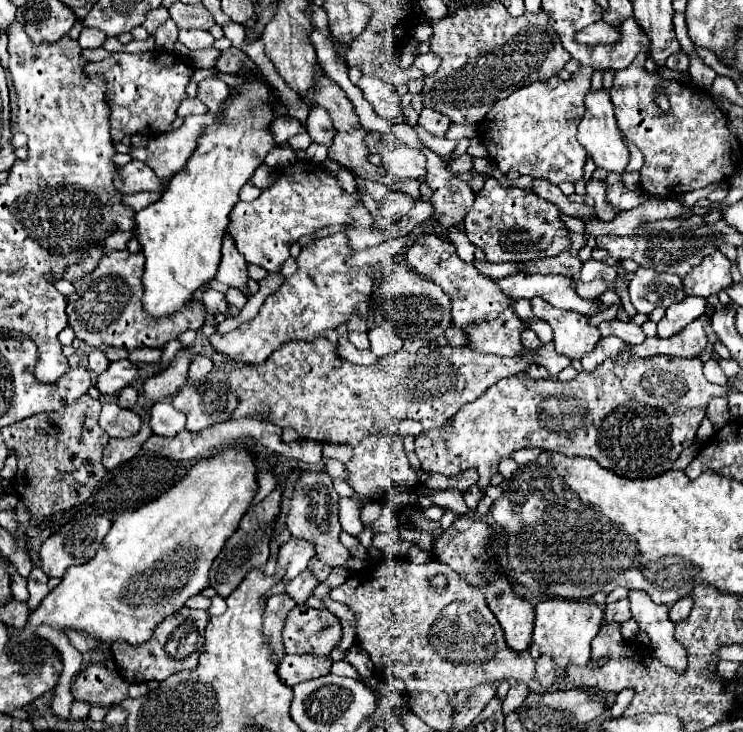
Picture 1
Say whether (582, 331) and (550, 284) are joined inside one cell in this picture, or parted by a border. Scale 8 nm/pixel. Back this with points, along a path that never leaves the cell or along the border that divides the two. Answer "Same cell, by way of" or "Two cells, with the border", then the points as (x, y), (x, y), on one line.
Two cells, with the border (530, 300), (540, 297), (553, 307), (576, 311), (577, 313), (589, 316)

